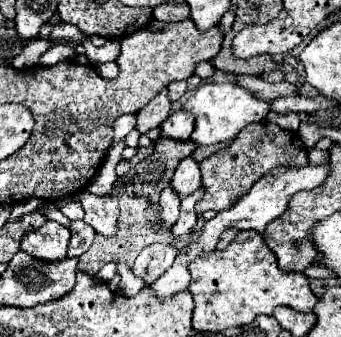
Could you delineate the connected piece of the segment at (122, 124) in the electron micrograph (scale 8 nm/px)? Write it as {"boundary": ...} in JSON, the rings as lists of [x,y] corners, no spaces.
{"boundary":[[[122,115],[114,121],[114,143],[124,139],[136,125],[136,115]]]}

